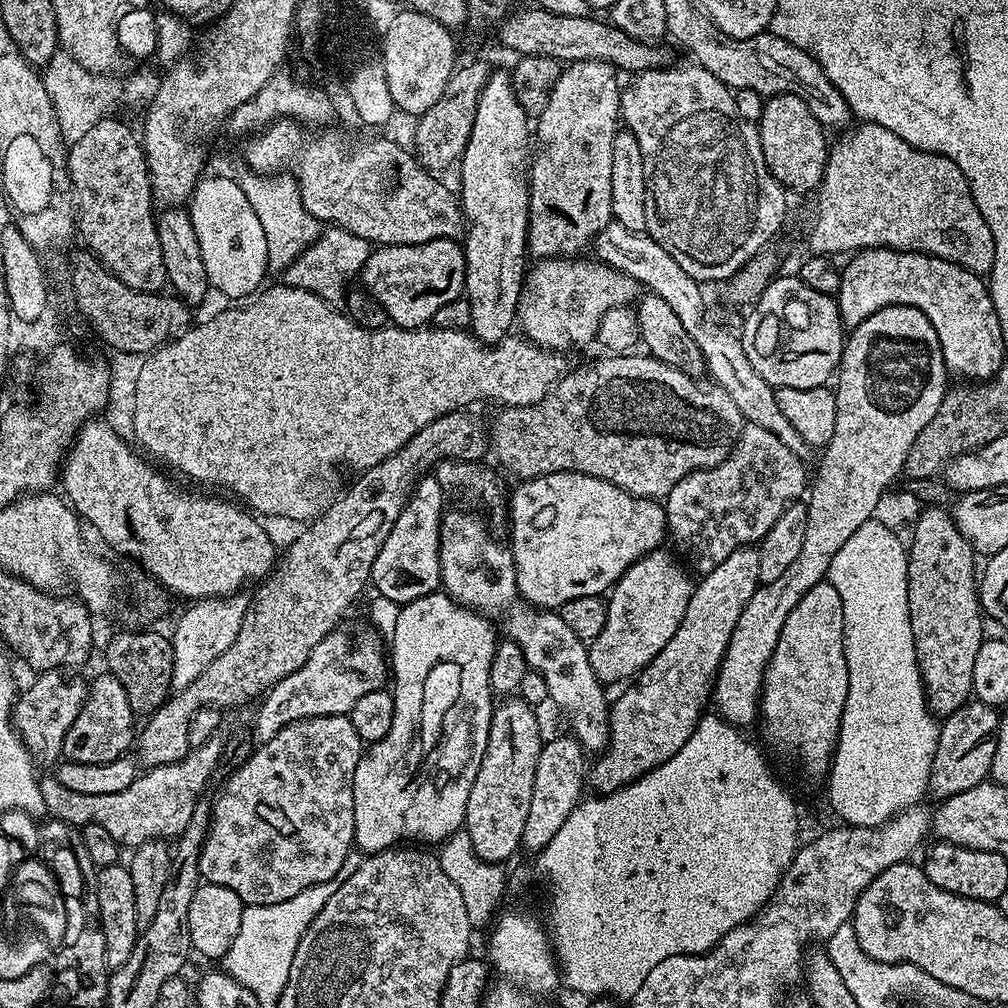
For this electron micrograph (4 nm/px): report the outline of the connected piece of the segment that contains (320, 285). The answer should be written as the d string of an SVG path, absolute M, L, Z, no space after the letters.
M327 227L321 231L319 238L284 270L283 283L305 289L307 292L323 298L330 305L339 305L338 302L345 301L348 292L345 281L352 276L357 277L361 273L371 251L372 245L368 240L346 231L345 228Z

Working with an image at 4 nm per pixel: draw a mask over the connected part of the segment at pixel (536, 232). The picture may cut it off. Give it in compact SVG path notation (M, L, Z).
M584 60L569 63L561 71L550 102L534 124L534 136L544 143L544 149L530 164L528 194L528 246L536 258L576 258L584 247L591 245L608 224L613 223L610 169L614 154L614 138L618 131L622 80L618 69L608 61Z

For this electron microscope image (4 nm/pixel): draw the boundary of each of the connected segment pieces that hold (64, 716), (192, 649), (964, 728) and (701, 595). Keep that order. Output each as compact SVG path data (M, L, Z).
M44 670L37 676L40 677L25 692L23 689L17 695L12 706L12 726L37 765L55 765L64 754L66 730L74 726L74 718L78 718L78 710L82 710L88 697L88 684L80 680L67 680L64 677L67 675L60 670Z
M244 594L218 596L214 600L204 599L193 601L179 618L174 634L171 635L172 653L174 654L174 670L171 674L173 689L185 688L202 671L218 658L230 646L234 646L234 638L238 638L238 630L250 603Z
M975 698L943 717L938 746L934 750L934 762L930 766L927 791L933 792L937 796L936 800L941 802L987 781L992 771L999 729L1000 712L993 705L983 704Z
M749 546L747 548L739 548L734 550L734 554L730 554L730 558L726 558L726 562L721 562L719 566L714 566L714 570L703 573L699 577L698 583L692 589L692 597L689 600L689 605L686 606L685 617L682 618L681 625L678 630L674 631L674 636L666 642L666 646L662 651L653 658L648 665L639 673L638 679L635 682L629 683L629 688L621 694L617 700L613 699L610 704L610 711L608 714L608 721L610 722L610 734L608 735L608 746L603 752L595 757L596 765L591 765L590 768L590 784L596 787L595 791L600 794L607 794L610 792L617 792L619 788L624 788L627 784L632 783L633 780L639 780L650 770L654 770L658 766L662 766L662 762L666 762L670 758L674 758L674 754L678 754L678 750L682 750L682 746L686 746L686 742L690 738L690 734L694 734L694 730L698 726L701 716L705 715L707 706L714 696L714 685L716 683L716 674L720 671L720 663L726 654L726 646L730 642L730 638L734 634L734 626L738 626L738 618L742 614L742 610L746 606L746 602L750 602L750 598L754 598L756 589L760 587L760 575L758 574L758 558L759 551L755 547Z

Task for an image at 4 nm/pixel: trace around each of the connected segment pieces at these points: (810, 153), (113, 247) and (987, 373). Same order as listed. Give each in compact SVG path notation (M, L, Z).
M789 92L767 97L758 127L762 154L772 177L785 189L793 188L796 192L811 193L819 188L826 170L830 140L824 137L825 125L814 118L810 106Z
M115 118L102 119L97 122L92 130L87 131L79 138L76 144L71 145L67 149L66 159L68 161L68 177L72 179L72 190L74 193L74 220L78 225L78 236L85 240L87 251L91 252L97 260L101 260L107 268L112 271L122 282L126 282L126 286L130 286L134 290L142 290L143 292L160 292L167 285L166 266L162 262L162 246L158 242L158 230L156 229L157 213L152 212L154 209L154 197L152 194L152 180L148 177L148 159L144 157L144 145L141 137L136 136L123 124Z
M863 248L849 260L852 261L845 268L843 266L840 272L840 288L834 295L840 311L840 320L845 329L857 328L862 322L866 322L866 318L870 318L870 314L886 306L901 304L922 310L922 314L930 318L930 326L934 326L938 334L945 369L953 377L961 376L964 379L961 381L964 382L987 382L1006 362L1006 356L1004 356L1006 337L1002 334L1002 326L994 310L992 294L981 277L975 276L973 272L954 262L946 262L937 256L928 256L925 252L899 252L893 248Z

